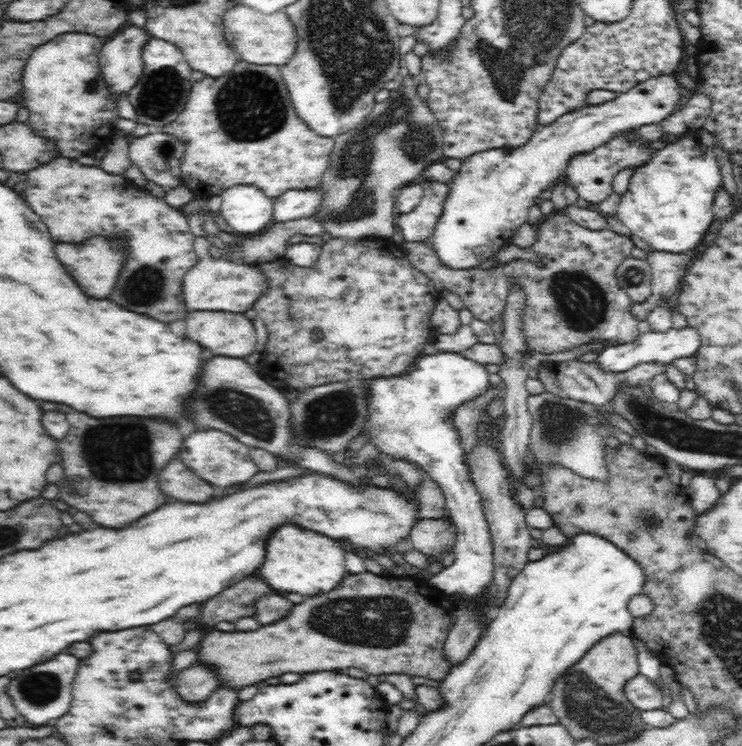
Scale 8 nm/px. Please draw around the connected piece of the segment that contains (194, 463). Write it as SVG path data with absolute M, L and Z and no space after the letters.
M216 430L196 432L196 434L188 436L184 440L182 448L180 448L180 458L200 478L204 478L204 480L208 480L210 484L216 484L216 486L242 484L242 482L248 482L258 472L256 464L250 458L250 448L246 444L242 444L240 440L236 440L234 436L230 436L226 432L216 432Z

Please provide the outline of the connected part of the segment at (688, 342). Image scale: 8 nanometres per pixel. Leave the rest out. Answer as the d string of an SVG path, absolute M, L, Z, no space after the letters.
M685 326L680 329L671 328L666 332L649 331L639 335L639 338L631 344L620 344L612 346L612 348L602 349L597 358L597 367L604 372L626 372L638 364L645 362L656 362L660 364L671 364L674 359L686 358L687 356L696 354L701 346L700 335L698 329Z

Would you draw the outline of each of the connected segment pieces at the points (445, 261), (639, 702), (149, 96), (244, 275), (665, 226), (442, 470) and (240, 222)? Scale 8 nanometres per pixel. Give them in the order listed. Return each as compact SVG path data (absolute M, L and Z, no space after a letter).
M673 75L650 78L627 92L620 93L614 100L598 106L587 106L568 112L557 118L549 126L540 126L525 145L518 148L492 148L478 152L462 160L461 167L453 172L449 196L434 226L434 236L430 239L431 247L442 266L453 270L471 270L493 257L500 245L509 243L514 232L528 222L528 210L544 190L553 187L566 171L566 166L574 156L588 154L594 148L610 143L616 136L636 131L645 125L662 123L668 116L679 110L684 99L682 86Z
M638 674L624 686L624 694L638 710L651 711L663 708L663 694L658 685Z
M151 37L142 48L142 59L145 62L143 74L136 86L128 92L128 99L137 116L137 123L148 125L152 131L159 131L168 124L174 123L188 103L194 82L192 71L183 52L165 40Z
M194 237L194 251L198 252L198 262L185 273L181 282L182 307L186 314L192 312L226 311L242 313L250 310L255 300L266 290L265 277L258 265L237 264L225 256L214 258L208 253L211 243L205 237Z
M698 130L696 140L694 138L676 139L674 144L668 143L668 146L654 151L646 164L634 170L628 189L621 196L618 211L614 216L626 225L632 235L639 236L648 246L651 246L651 250L683 255L690 250L696 250L702 244L714 220L714 214L712 214L714 196L718 188L723 186L720 166L714 154L715 142L712 133Z
M456 352L424 353L413 362L412 372L368 380L370 414L362 434L365 432L369 442L394 457L418 461L428 478L436 481L444 493L445 512L455 527L454 562L433 575L427 585L448 596L460 594L466 602L484 602L494 580L493 541L480 493L471 481L465 452L453 425L453 412L457 406L488 390L490 373L485 365Z
M255 186L223 191L219 213L237 235L258 235L274 223L274 202Z

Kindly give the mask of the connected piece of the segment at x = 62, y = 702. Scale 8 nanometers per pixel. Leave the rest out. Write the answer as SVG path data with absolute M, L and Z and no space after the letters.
M58 654L54 656L54 660L46 660L34 668L11 674L6 693L12 697L16 711L24 716L28 724L39 726L52 723L69 711L79 667L80 658L70 654Z

